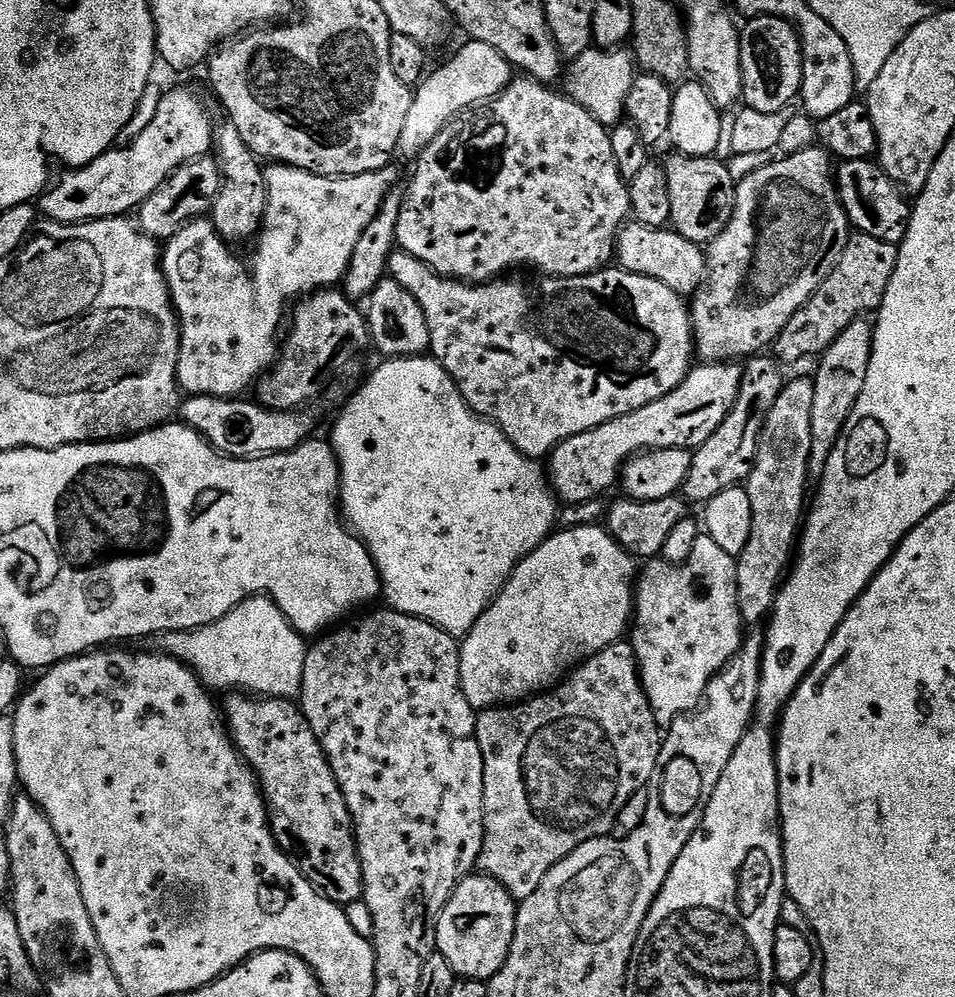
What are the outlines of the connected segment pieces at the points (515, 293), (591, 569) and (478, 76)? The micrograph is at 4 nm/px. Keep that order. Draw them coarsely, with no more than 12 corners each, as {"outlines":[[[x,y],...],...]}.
{"outlines":[[[403,250],[464,399],[518,451],[670,394],[685,297],[609,266],[541,284]],[[557,531],[475,633],[477,705],[555,689],[617,643],[638,564]],[[481,40],[415,89],[401,157],[419,157],[465,108],[514,79]]]}

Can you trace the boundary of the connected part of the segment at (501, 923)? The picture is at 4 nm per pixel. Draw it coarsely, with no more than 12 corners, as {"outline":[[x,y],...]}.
{"outline":[[493,876],[457,886],[436,927],[457,977],[491,981],[517,901]]}

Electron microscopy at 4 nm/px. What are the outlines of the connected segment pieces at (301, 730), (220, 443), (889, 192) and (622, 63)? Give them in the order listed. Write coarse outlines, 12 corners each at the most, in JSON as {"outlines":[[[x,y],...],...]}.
{"outlines":[[[236,697],[226,724],[272,831],[363,901],[352,812],[291,699]],[[189,395],[178,416],[235,460],[293,452],[316,412]],[[875,159],[838,168],[851,227],[887,244],[908,234],[913,205]],[[587,48],[562,85],[606,126],[625,119],[633,53]]]}

